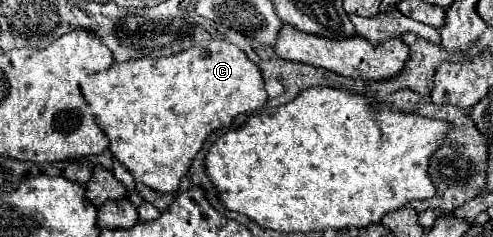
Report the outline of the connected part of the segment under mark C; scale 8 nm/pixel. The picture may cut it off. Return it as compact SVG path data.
M210 39L204 45L190 47L170 57L140 57L114 63L106 71L88 75L80 87L84 99L88 99L90 109L98 117L100 127L110 137L112 155L132 171L138 183L162 193L170 193L180 187L180 181L188 173L192 159L214 131L230 127L238 115L266 105L262 71L240 47L226 39Z

